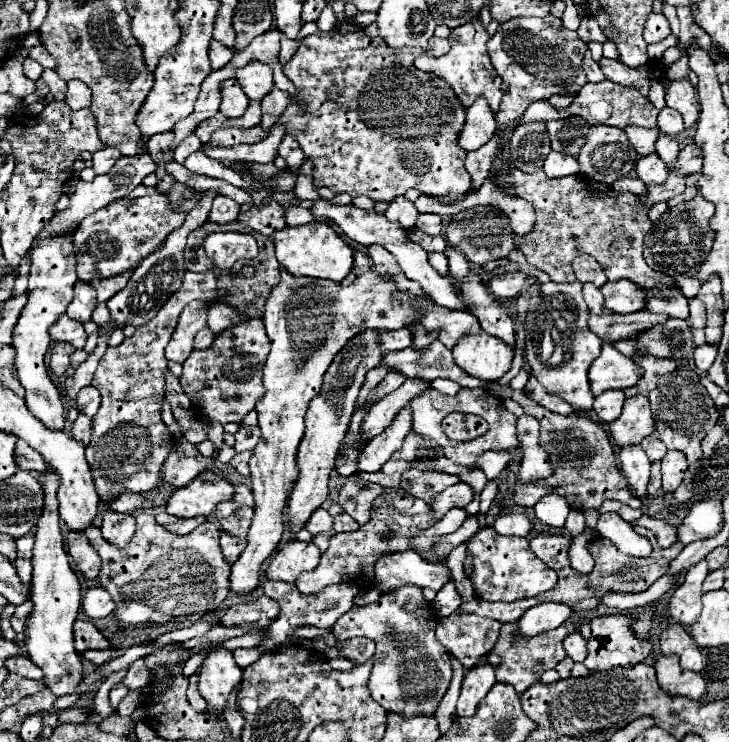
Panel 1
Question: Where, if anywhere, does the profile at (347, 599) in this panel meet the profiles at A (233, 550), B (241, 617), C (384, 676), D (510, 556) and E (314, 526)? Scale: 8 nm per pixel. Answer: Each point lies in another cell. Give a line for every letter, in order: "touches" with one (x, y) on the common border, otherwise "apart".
A: apart
B: touches (279, 608)
C: touches (341, 615)
D: apart
E: apart

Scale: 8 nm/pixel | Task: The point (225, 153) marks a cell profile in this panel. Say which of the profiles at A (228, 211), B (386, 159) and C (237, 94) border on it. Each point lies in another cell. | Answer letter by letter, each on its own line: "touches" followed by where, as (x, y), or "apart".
A: apart
B: touches (281, 126)
C: apart

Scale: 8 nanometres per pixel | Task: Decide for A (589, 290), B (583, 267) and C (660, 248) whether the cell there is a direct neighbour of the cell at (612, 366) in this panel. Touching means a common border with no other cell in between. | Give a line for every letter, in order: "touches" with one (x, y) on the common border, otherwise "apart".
A: apart
B: apart
C: apart

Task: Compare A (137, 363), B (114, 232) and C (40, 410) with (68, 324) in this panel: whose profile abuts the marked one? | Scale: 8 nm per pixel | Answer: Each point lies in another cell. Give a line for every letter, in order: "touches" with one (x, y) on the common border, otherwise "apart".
A: apart
B: apart
C: touches (51, 326)

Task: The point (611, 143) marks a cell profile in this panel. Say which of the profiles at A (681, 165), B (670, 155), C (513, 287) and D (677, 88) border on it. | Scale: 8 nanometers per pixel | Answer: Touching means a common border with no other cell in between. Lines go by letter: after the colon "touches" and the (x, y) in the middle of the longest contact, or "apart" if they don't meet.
A: apart
B: apart
C: apart
D: apart

